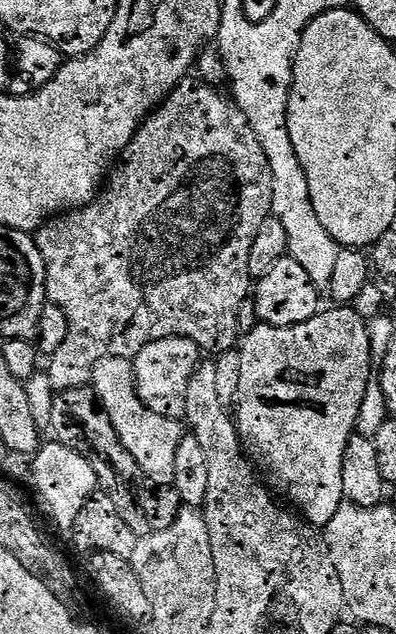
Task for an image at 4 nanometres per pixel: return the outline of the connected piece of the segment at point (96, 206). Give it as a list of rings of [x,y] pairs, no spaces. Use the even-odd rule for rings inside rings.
[[[186,79],[175,86],[172,93],[137,126],[137,134],[127,143],[127,147],[119,154],[103,188],[93,198],[91,204],[84,209],[66,213],[52,221],[45,222],[36,230],[37,253],[41,256],[41,265],[45,268],[43,277],[43,293],[48,304],[58,309],[65,316],[69,330],[63,339],[63,347],[48,358],[47,374],[54,394],[61,395],[73,389],[81,380],[90,376],[96,365],[112,357],[134,358],[143,347],[154,345],[157,341],[180,339],[190,341],[198,350],[209,353],[225,353],[236,346],[239,341],[237,333],[237,312],[241,304],[246,304],[251,293],[251,278],[248,273],[248,256],[251,255],[252,244],[259,234],[263,212],[257,204],[261,201],[261,173],[257,170],[257,161],[245,145],[245,137],[233,130],[229,122],[230,102],[220,97],[209,85],[201,81]]]

